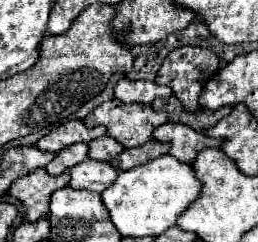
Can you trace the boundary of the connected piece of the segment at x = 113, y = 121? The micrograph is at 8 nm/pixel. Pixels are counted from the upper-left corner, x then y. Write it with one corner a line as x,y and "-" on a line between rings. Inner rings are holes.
117,98
103,102
87,118
87,126
103,124
109,136
117,138
125,148
137,148
151,140
151,132
169,122
169,114
155,112
151,104
123,104

